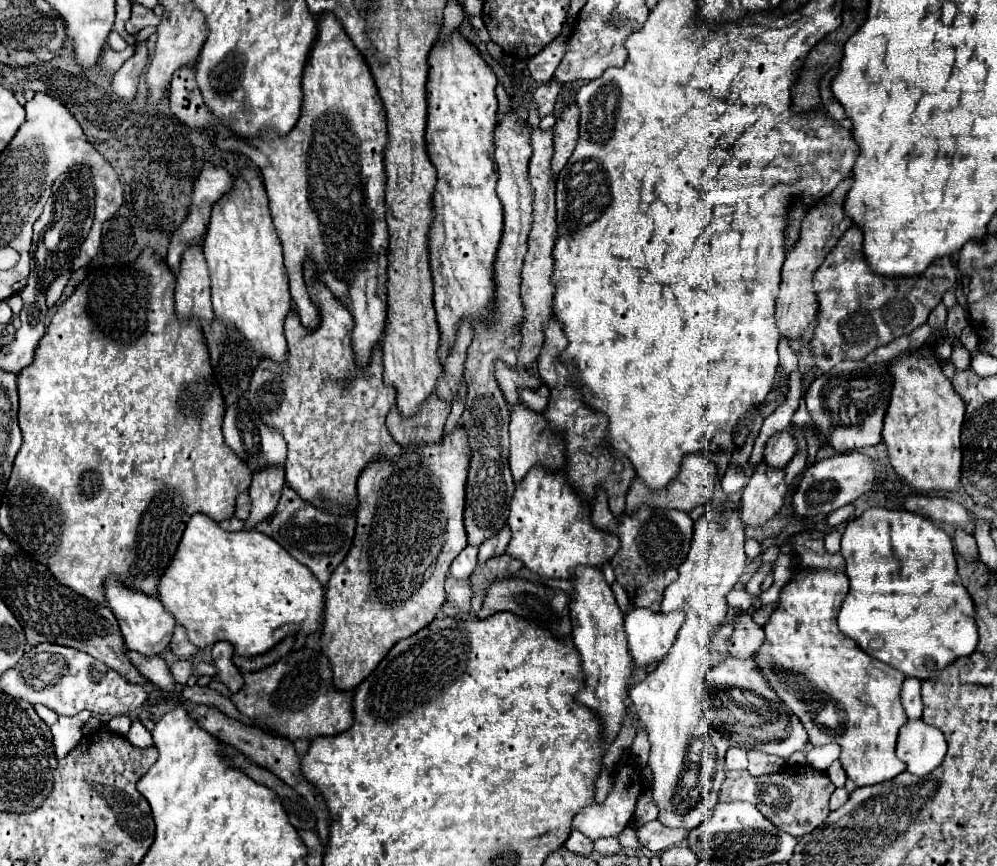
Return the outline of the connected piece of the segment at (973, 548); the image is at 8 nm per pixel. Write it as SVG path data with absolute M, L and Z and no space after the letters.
M958 529L954 541L956 541L956 549L958 549L960 555L964 555L968 561L976 561L978 559L978 545L976 545L974 535Z

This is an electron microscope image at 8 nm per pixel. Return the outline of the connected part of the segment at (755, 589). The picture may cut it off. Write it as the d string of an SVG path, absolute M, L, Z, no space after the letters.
M762 565L762 567L756 571L756 575L754 575L754 577L748 581L748 585L746 585L746 591L748 591L750 595L756 595L754 609L760 609L760 605L762 605L762 601L760 601L760 595L762 595L760 583L764 581L764 577L766 577L770 571L772 571L772 565Z

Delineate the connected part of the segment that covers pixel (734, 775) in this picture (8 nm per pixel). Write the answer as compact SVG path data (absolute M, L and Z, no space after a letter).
M814 767L804 769L788 769L770 775L754 777L748 771L726 771L726 779L720 789L720 801L748 801L752 803L766 819L770 819L778 829L802 837L814 831L828 817L828 799L834 791L834 783L824 771Z

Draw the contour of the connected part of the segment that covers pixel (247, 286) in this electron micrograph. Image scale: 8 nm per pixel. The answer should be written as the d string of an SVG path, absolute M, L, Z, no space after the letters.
M242 169L230 195L212 207L204 237L204 257L210 271L216 319L242 333L244 339L252 343L258 359L270 359L282 365L288 357L284 321L292 311L292 299L282 261L282 245L270 219L266 189L254 169Z

